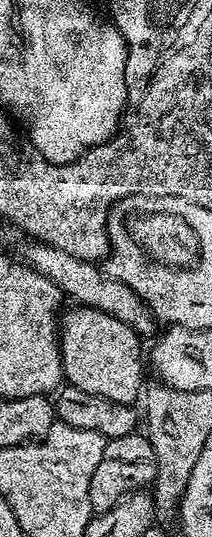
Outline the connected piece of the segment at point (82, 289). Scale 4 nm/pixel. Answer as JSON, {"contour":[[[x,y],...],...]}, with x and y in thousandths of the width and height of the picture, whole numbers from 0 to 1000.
{"contour":[[[175,449],[127,451],[118,488],[146,497],[175,501],[193,512],[250,521],[274,534],[288,534],[316,551],[330,549],[363,566],[406,572],[453,572],[476,579],[509,581],[552,594],[580,596],[651,618],[656,626],[722,626],[731,588],[703,572],[656,557],[651,547],[623,538],[604,538],[604,531],[585,531],[557,520],[528,520],[500,510],[476,495],[448,493],[420,482],[382,482],[377,479],[340,479],[340,471],[302,471],[292,464],[264,464],[222,453]]]}

